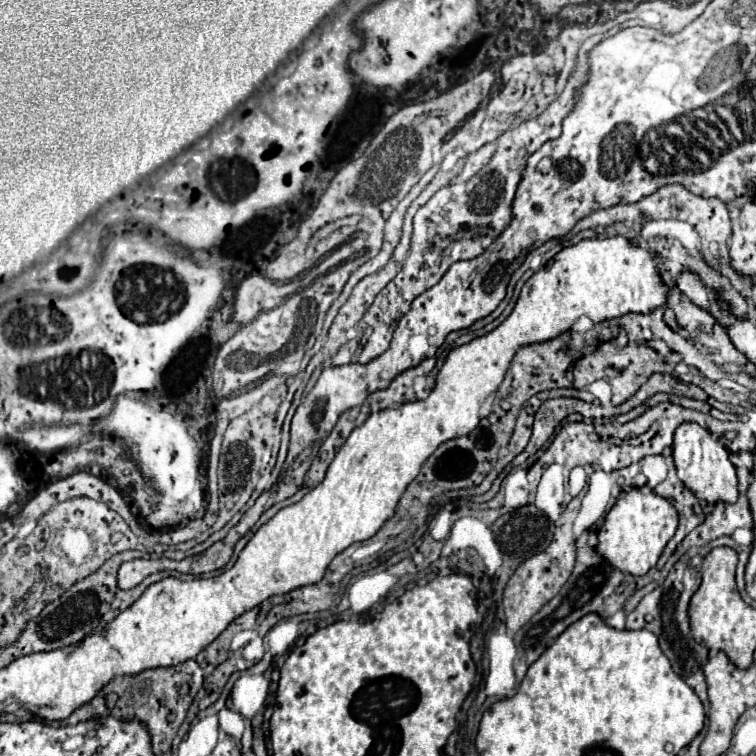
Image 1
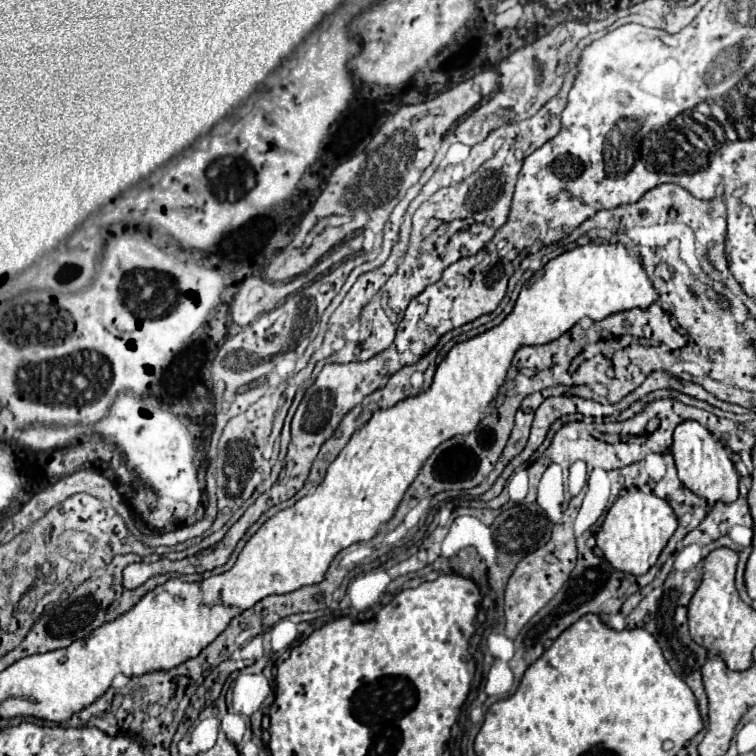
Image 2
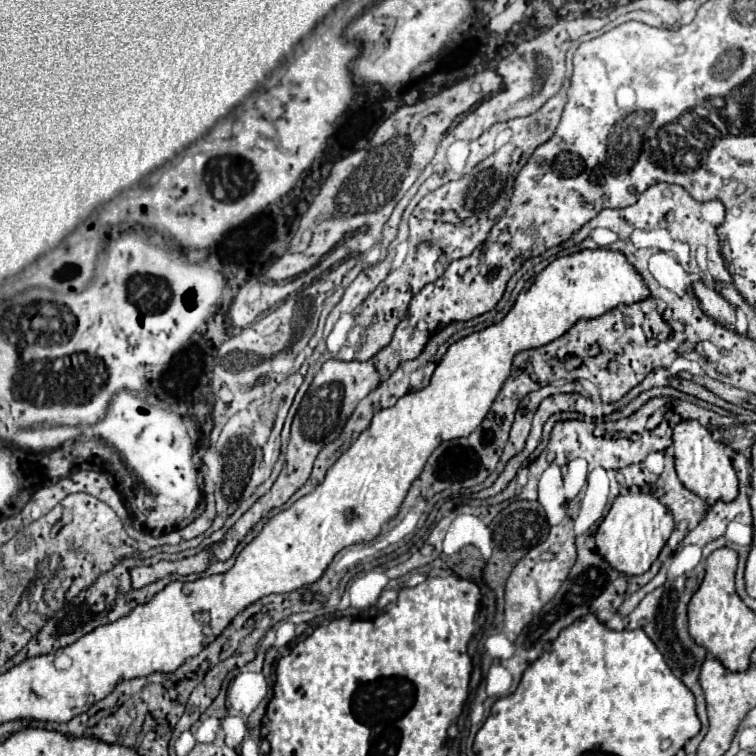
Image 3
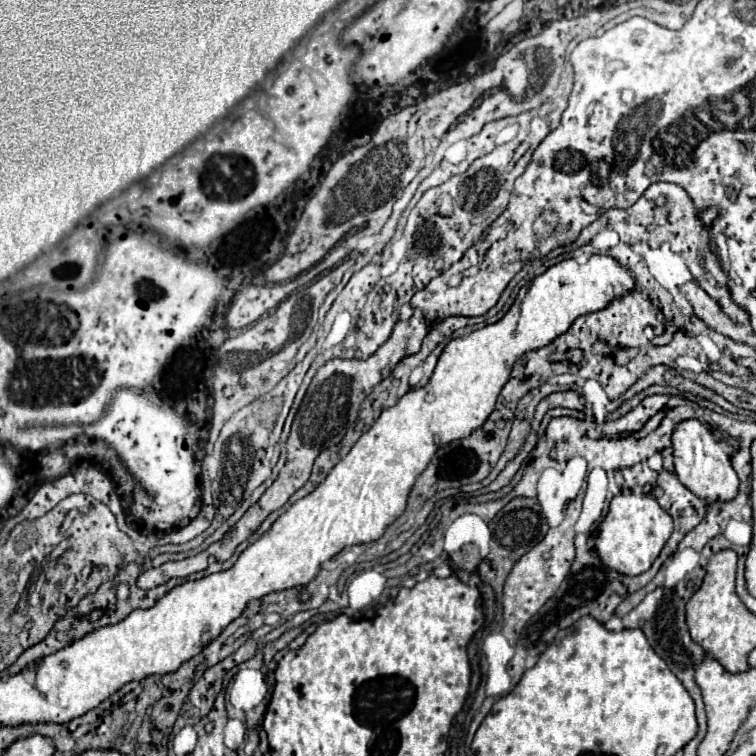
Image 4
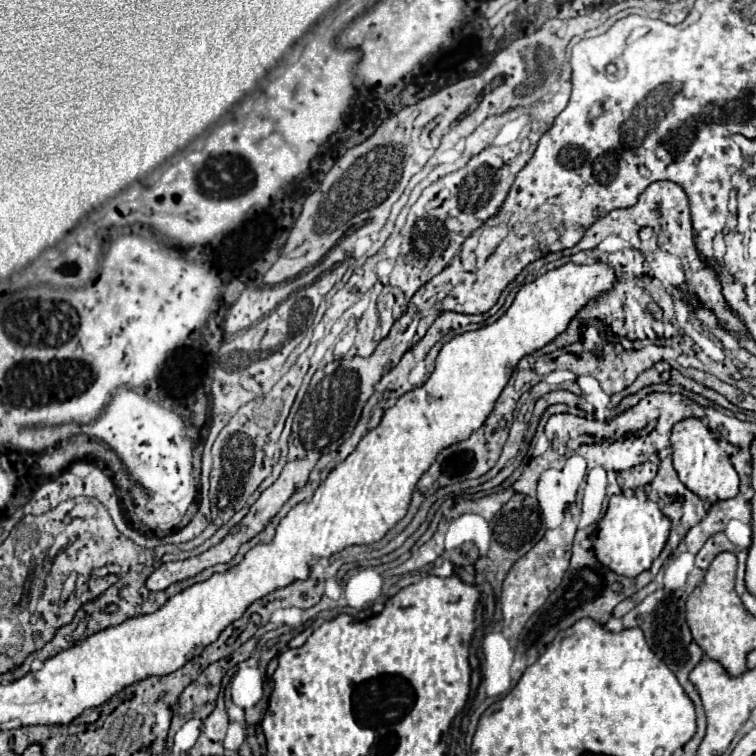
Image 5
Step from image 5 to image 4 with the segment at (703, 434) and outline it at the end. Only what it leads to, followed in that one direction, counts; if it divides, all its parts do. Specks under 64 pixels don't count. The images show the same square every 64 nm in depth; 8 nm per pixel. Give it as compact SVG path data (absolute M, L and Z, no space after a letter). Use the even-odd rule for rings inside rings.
M684 420L672 434L673 463L680 482L708 504L716 500L732 500L738 494L738 476L732 468L730 456L714 437L713 431L698 420Z

